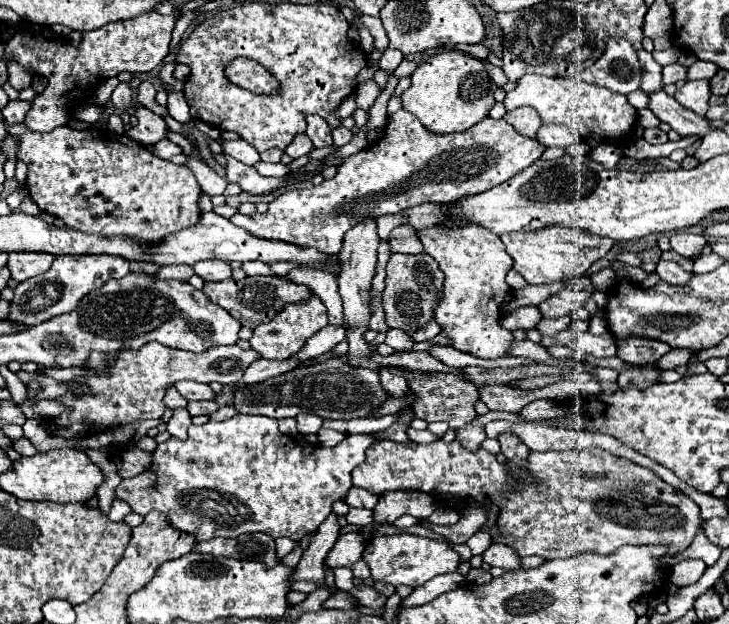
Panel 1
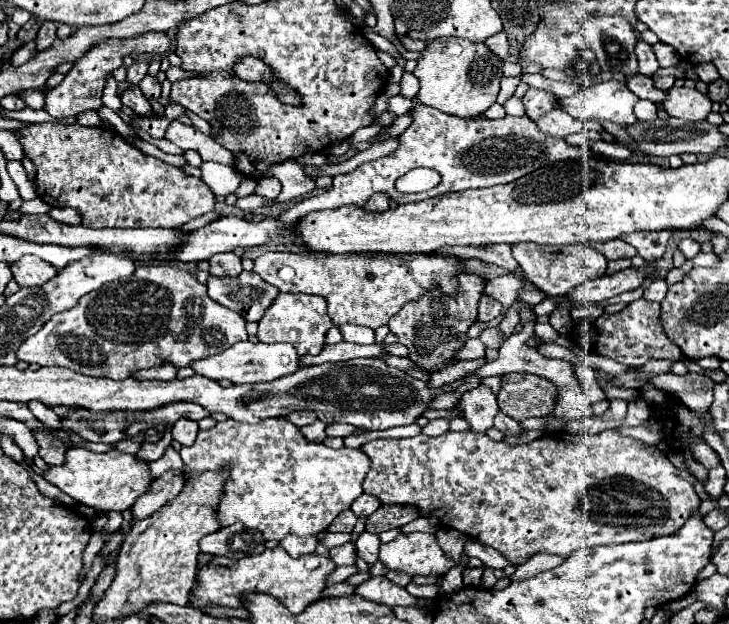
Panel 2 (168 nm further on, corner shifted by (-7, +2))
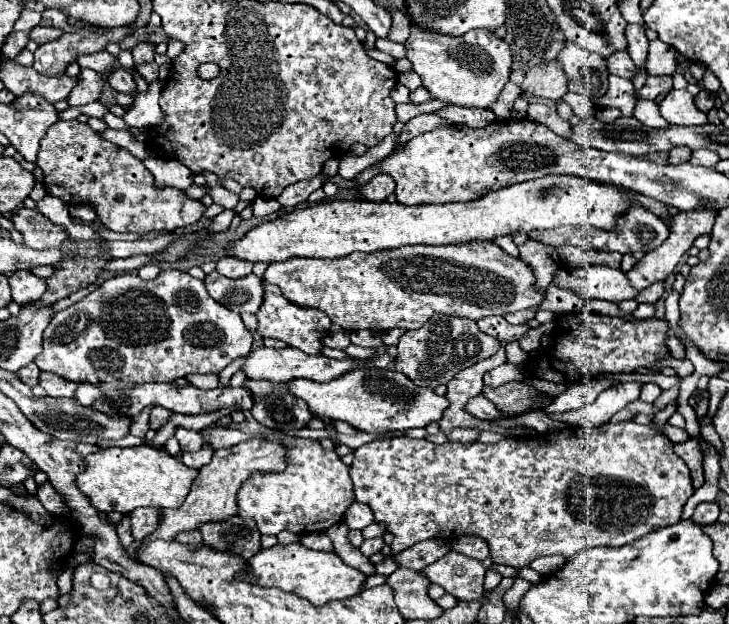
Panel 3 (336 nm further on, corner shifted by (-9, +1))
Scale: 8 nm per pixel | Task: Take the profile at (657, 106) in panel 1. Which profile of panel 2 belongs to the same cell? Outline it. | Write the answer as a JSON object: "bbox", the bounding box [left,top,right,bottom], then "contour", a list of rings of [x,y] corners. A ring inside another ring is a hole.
{"bbox":[626,73,666,105],"contour":[[[640,73],[638,75],[626,75],[626,85],[640,99],[650,99],[656,105],[662,105],[662,101],[664,101],[666,93],[664,91],[656,91],[652,79],[646,77],[646,75],[640,75]]]}

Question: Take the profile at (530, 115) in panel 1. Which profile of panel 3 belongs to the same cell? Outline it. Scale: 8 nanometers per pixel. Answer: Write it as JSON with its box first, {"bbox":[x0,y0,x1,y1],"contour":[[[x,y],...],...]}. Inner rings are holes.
{"bbox":[522,60,568,100],"contour":[[[552,60],[550,64],[538,64],[526,72],[522,90],[536,98],[560,100],[568,92],[566,76],[556,64],[556,60]]]}

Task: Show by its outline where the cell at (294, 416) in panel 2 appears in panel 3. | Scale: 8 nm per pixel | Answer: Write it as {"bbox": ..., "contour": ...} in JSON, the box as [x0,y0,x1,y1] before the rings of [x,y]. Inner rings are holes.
{"bbox":[246,380,314,432],"contour":[[[246,380],[246,386],[254,394],[252,416],[268,428],[296,432],[304,430],[314,418],[304,400],[284,394],[284,384],[274,384],[266,380]]]}

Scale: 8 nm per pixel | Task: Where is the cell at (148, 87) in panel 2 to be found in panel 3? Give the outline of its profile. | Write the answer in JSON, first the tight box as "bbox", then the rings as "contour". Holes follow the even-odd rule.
{"bbox":[138,62,158,84],"contour":[[[156,62],[144,64],[144,66],[138,68],[138,74],[140,74],[148,84],[152,84],[154,80],[158,80],[158,64],[156,64]]]}

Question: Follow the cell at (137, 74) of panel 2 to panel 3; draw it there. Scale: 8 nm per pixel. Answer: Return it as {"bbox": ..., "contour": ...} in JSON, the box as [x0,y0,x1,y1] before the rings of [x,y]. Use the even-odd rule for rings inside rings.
{"bbox":[132,42,154,66],"contour":[[[140,42],[140,44],[132,50],[132,56],[134,56],[134,64],[136,64],[136,66],[148,64],[148,62],[154,60],[154,46],[148,44],[148,42]]]}

